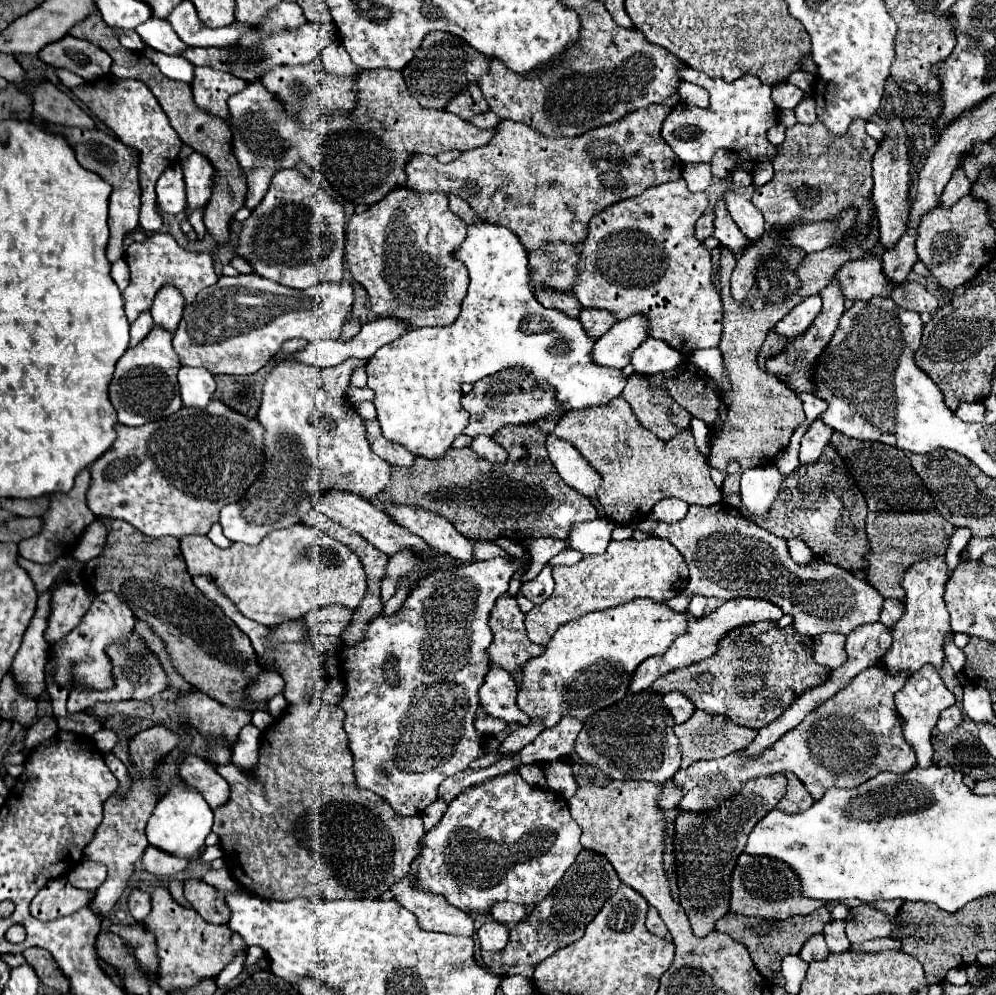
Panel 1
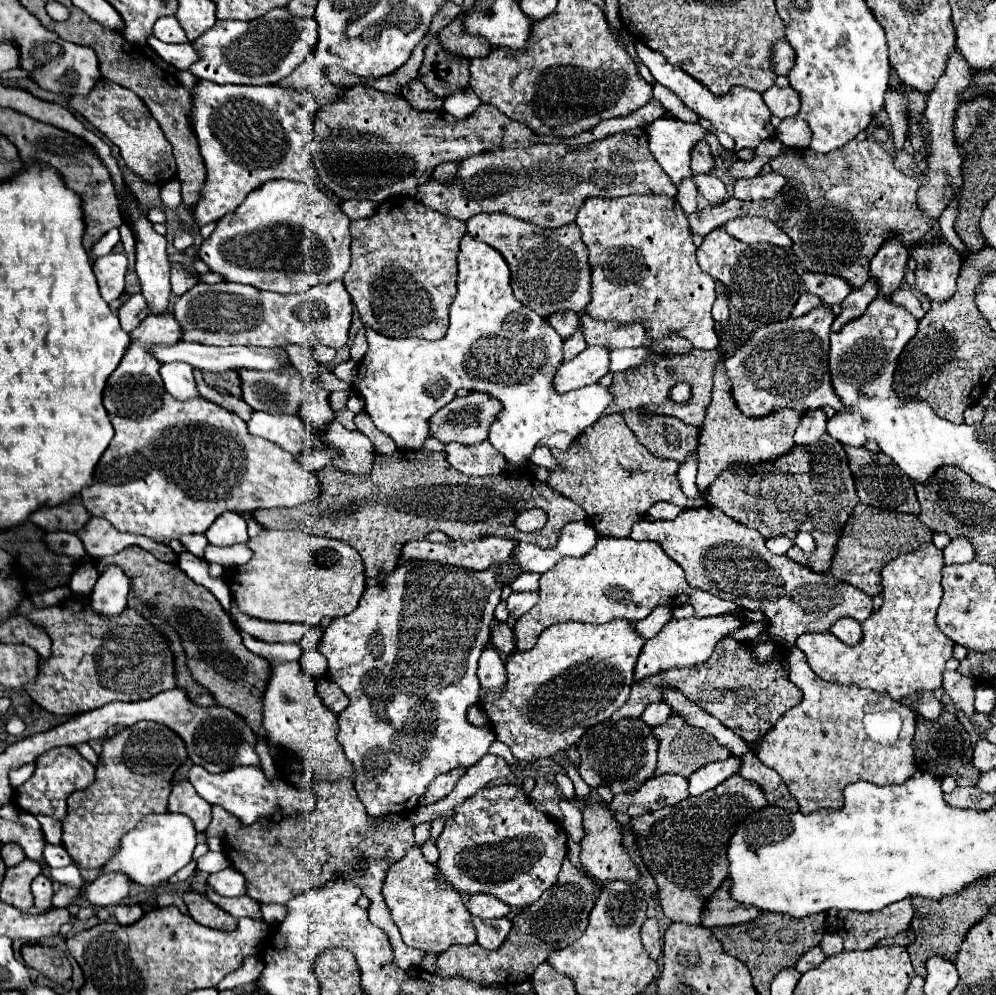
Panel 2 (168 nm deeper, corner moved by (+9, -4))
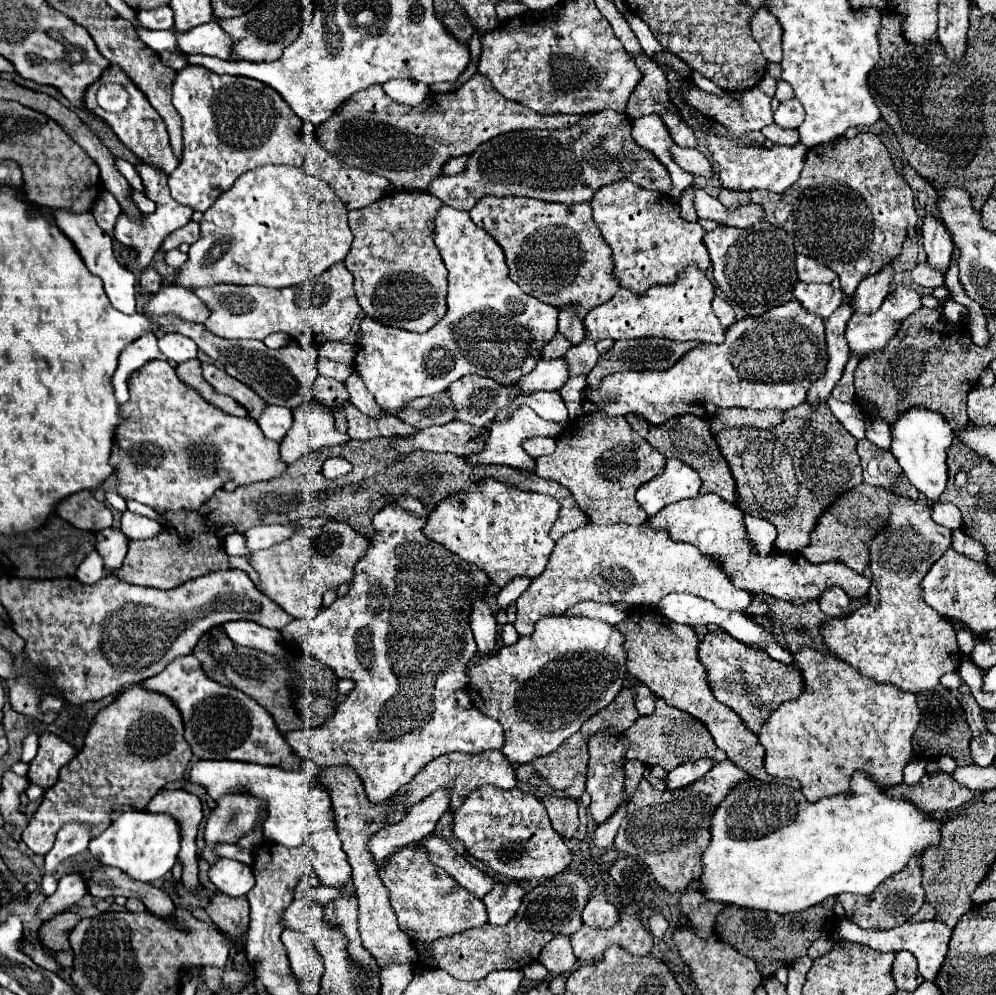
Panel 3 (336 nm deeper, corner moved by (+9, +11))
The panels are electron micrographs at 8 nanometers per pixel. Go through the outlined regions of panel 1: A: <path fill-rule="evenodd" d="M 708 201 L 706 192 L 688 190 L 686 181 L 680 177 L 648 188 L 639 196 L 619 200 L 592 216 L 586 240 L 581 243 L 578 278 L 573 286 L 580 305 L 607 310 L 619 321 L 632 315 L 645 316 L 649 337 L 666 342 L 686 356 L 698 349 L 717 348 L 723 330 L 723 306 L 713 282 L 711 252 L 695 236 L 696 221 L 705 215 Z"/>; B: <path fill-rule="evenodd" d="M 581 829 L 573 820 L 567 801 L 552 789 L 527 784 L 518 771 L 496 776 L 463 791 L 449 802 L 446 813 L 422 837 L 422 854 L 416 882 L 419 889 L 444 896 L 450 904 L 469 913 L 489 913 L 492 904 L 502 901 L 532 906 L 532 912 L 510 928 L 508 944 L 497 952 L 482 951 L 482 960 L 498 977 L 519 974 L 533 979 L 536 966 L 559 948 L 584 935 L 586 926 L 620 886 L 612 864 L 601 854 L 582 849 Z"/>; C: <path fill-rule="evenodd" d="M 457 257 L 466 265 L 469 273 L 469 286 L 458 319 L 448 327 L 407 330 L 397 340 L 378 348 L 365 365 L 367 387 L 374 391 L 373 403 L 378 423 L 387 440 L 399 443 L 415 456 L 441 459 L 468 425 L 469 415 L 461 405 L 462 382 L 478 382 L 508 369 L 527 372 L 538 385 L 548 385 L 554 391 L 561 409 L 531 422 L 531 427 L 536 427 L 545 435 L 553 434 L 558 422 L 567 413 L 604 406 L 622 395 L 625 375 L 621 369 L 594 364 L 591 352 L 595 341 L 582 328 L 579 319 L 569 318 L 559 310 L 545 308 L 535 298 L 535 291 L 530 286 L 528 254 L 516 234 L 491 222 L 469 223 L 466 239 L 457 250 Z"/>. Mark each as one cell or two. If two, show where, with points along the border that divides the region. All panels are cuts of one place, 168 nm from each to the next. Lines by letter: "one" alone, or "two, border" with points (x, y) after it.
A: one
B: two, border (582, 849), (550, 892), (538, 903), (534, 904)
C: one

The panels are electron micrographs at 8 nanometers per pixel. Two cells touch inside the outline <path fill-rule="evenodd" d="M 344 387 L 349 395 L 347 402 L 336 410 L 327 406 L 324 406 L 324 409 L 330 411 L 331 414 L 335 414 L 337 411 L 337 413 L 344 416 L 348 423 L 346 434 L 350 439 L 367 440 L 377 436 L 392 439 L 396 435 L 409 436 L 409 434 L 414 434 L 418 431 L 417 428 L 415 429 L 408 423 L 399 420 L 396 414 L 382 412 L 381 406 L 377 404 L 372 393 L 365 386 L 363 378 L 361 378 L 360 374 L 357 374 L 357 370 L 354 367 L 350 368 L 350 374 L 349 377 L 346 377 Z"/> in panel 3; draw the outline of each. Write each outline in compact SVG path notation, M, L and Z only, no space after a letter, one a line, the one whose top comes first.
M354 367L350 368L349 377L346 377L344 387L349 395L348 400L359 409L361 413L369 415L369 417L378 417L382 414L382 409L372 393L367 389L363 378L360 374L357 374L357 370Z
M349 400L336 410L327 406L324 406L324 409L331 414L337 411L344 416L348 423L346 434L350 439L367 440L377 436L392 439L396 435L409 436L418 431L417 428L399 420L396 414L382 412L378 417L369 417L355 408Z

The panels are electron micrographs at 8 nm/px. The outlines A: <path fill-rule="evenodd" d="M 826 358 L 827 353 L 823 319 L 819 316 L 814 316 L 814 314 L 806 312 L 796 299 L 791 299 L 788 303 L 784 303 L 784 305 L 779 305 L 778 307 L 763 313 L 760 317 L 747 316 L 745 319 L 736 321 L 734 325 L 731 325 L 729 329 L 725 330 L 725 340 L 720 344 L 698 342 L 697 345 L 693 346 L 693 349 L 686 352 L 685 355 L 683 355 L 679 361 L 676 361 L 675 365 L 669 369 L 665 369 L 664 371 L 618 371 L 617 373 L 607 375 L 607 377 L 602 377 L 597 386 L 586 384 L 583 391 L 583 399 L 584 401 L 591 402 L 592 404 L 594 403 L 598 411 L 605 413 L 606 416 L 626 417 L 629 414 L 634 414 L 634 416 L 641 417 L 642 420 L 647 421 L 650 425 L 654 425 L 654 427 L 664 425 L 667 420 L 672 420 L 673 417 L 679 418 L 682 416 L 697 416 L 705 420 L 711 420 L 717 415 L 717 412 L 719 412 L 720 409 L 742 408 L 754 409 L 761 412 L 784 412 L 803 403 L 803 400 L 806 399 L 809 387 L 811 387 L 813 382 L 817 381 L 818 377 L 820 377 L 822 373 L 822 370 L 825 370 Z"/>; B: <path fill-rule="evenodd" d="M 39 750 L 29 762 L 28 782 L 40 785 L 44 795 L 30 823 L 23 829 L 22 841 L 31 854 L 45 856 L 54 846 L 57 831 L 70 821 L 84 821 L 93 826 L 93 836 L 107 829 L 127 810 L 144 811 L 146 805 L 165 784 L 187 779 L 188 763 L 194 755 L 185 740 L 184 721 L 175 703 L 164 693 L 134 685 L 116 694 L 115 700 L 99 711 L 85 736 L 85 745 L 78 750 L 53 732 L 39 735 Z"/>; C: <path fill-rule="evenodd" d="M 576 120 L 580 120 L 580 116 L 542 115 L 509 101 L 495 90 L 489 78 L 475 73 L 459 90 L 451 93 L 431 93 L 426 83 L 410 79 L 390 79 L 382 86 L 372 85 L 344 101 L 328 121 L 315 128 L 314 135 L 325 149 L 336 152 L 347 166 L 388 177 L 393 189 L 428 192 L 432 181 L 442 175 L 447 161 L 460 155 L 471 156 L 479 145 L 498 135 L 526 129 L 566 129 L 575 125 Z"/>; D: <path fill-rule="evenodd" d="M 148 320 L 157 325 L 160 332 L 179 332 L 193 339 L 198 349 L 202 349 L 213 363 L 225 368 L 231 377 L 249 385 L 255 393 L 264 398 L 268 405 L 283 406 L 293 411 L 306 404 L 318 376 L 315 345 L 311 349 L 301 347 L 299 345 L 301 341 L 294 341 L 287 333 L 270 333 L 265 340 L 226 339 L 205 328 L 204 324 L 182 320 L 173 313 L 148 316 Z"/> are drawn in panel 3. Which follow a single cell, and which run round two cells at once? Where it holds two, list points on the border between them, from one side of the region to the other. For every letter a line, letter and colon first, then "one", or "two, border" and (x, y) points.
A: one
B: two, border (78, 750), (58, 771), (53, 784), (44, 790)
C: two, border (382, 86), (382, 90), (393, 100), (411, 105), (420, 103), (430, 92)
D: two, border (264, 340), (263, 343), (271, 349), (293, 341)

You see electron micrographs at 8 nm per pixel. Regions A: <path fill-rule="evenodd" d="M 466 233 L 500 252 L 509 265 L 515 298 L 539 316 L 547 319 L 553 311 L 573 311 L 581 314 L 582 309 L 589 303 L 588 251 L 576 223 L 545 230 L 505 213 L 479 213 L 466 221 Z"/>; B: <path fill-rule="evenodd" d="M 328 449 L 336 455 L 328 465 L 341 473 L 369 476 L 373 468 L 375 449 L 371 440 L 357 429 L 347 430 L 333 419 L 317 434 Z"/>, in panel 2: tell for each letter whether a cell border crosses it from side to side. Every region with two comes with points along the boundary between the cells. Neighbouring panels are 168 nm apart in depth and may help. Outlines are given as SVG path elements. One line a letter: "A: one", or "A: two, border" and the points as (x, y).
A: one
B: one

